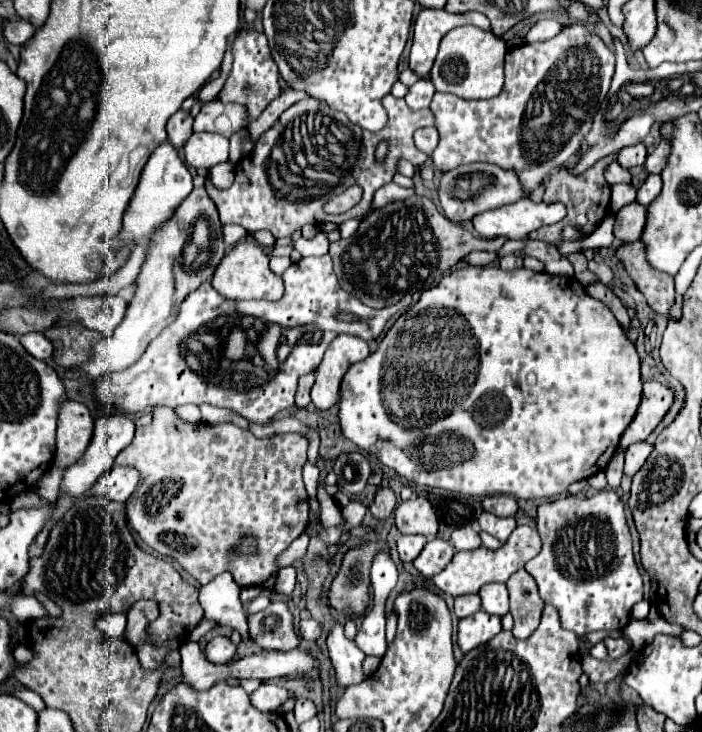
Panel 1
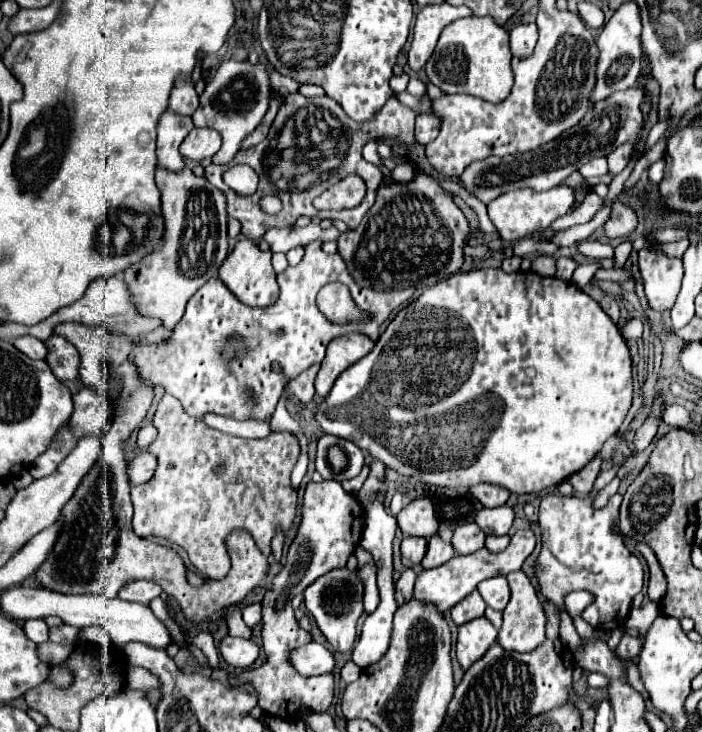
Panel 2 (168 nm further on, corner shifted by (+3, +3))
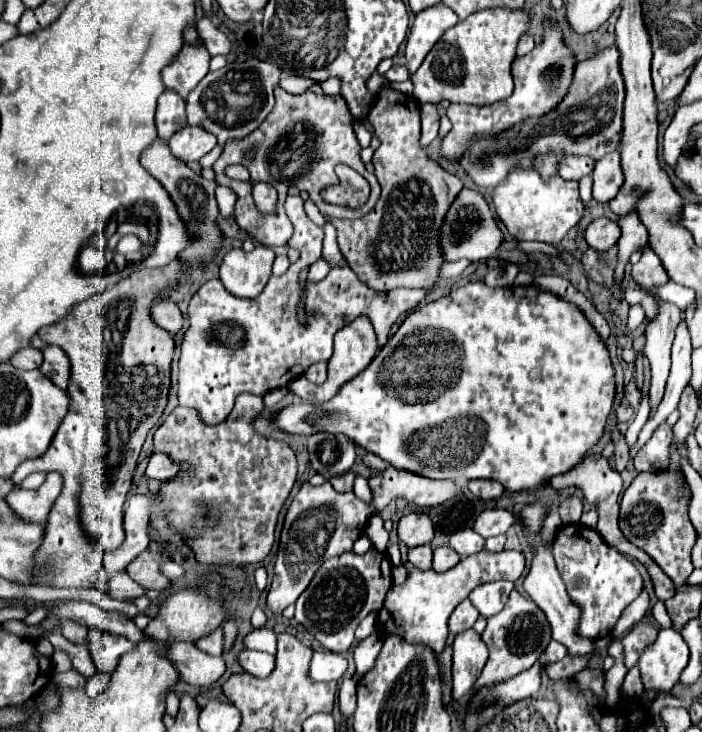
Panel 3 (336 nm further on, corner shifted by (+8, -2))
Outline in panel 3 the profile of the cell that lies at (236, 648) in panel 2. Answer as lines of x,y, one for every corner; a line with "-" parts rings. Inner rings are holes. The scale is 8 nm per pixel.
244,650
240,656
238,656
238,662
240,666
254,674
256,678
266,678
272,674
274,666
276,666
276,658
266,654
266,652
256,652
256,650

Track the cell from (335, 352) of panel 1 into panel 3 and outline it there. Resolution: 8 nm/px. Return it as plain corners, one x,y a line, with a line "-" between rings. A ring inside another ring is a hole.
356,318
352,324
344,326
336,334
336,338
334,338
334,354
328,360
328,378
326,378
326,382
324,384
312,384
304,376
298,376
296,380
292,380
292,384
288,384
288,388
290,388
290,392
294,392
296,396
300,396
306,402
312,402
312,404
328,402
330,398
334,398
338,394
338,390
348,380
352,380
354,376
358,376
372,362
372,358
376,356
376,352
378,352
378,340
376,340
372,324
366,318

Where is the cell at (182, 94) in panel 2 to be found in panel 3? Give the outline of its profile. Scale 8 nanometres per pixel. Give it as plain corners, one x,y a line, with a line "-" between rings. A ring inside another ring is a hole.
198,38
194,44
184,42
184,48
178,52
172,64
164,66
162,80
166,88
174,88
182,98
190,94
192,88
208,74
210,54
204,46
204,40

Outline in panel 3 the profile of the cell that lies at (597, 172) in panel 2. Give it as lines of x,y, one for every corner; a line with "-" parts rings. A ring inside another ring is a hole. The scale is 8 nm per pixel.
566,156
564,160
560,160
558,174
564,180
580,180
582,176
590,174
592,168
594,168
594,162
590,156

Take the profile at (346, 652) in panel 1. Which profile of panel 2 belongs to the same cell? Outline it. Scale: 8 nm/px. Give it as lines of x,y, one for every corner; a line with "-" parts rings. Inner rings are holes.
335,569
329,575
319,577
315,583
311,583
305,589
305,605
309,613
315,617
317,627
325,635
325,639
331,643
331,647
337,653
349,653
355,643
357,635
357,619
363,613
363,583
357,573
343,569

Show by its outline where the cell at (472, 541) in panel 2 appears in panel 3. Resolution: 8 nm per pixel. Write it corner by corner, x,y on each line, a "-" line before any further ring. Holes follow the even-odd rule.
466,528
466,530
460,530
450,536
450,546
460,556
470,556
484,548
484,538
480,534
476,534
472,528

